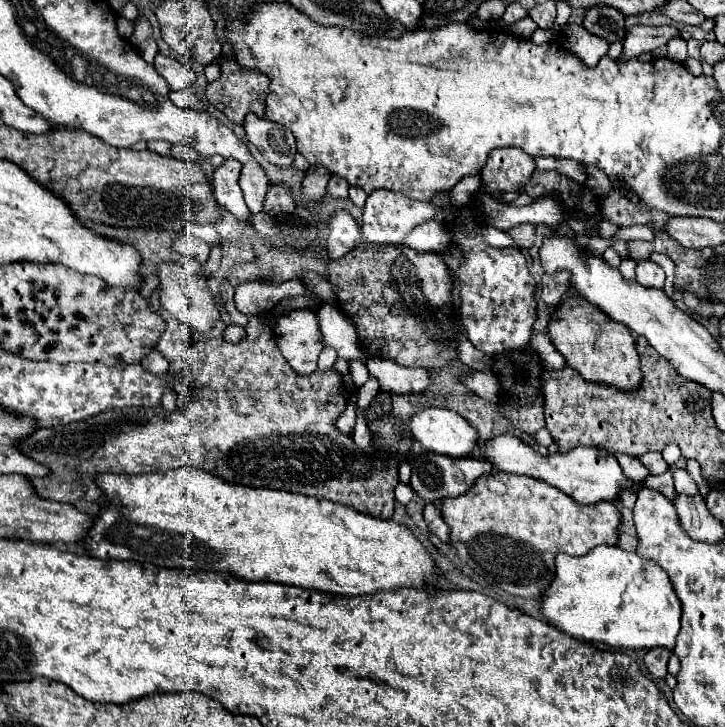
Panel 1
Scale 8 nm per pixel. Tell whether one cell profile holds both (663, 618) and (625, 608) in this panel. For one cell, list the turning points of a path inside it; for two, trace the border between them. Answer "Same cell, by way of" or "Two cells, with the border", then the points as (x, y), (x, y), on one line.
Same cell, by way of (652, 623)

